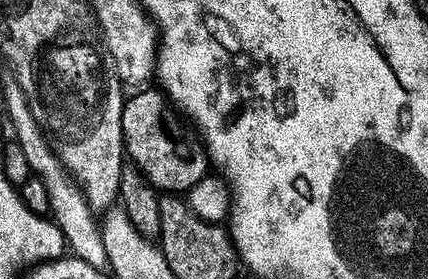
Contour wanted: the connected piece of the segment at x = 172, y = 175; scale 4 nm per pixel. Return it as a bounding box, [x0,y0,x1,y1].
[123,88,210,195]

